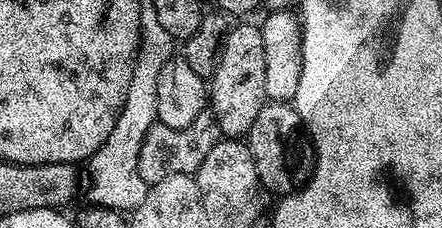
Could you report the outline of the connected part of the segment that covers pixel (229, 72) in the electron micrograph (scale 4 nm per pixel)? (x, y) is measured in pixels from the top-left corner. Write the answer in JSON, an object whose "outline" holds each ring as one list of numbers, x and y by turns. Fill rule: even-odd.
{"outline":[[234,23,230,27,225,36,225,45,221,48,217,69,211,77,207,100,222,137,241,138,248,134,251,122,255,122,255,114,259,114,259,110,267,103,263,34,256,23]]}

